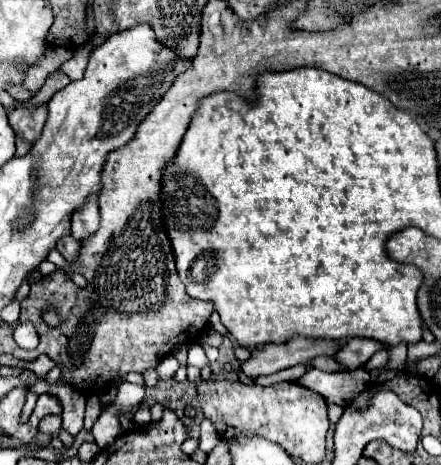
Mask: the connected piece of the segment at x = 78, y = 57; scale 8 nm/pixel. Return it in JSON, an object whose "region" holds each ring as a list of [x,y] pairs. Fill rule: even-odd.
{"region":[[[89,44],[77,48],[75,56],[73,56],[69,62],[65,62],[65,64],[61,66],[61,70],[63,70],[71,80],[81,80],[83,74],[85,74],[85,66],[87,66],[89,52],[91,52],[91,46],[89,46]]]}

